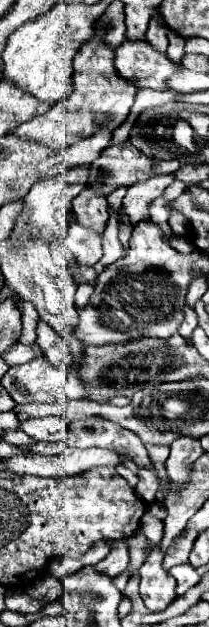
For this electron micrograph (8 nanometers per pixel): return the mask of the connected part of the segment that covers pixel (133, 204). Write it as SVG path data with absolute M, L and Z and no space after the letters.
M161 174L131 186L123 198L123 212L129 218L131 228L141 224L141 220L149 220L149 204L163 194L163 190L173 182L173 174Z

